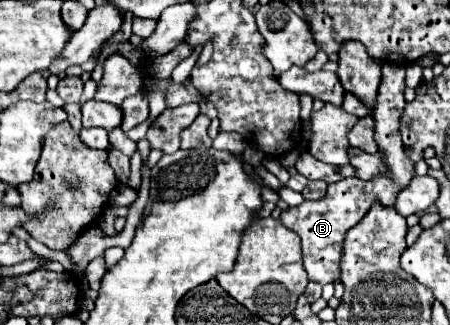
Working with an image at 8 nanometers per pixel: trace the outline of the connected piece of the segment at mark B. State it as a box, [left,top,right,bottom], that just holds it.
[279,63,415,303]

